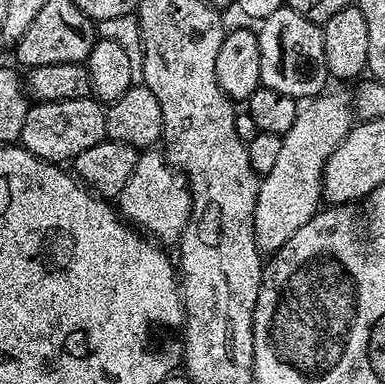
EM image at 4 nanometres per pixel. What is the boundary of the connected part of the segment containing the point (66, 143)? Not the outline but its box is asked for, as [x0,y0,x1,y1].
[19,98,105,165]

